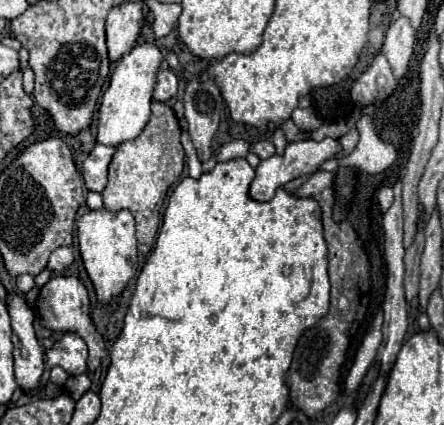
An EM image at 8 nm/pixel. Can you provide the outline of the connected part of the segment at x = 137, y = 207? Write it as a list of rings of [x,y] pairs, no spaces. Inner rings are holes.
[[[152,101],[152,117],[146,123],[144,131],[132,139],[124,141],[116,147],[116,153],[112,157],[110,169],[108,169],[108,185],[102,193],[104,207],[108,211],[126,209],[136,219],[136,239],[138,239],[138,251],[148,255],[160,223],[160,203],[166,197],[168,189],[176,179],[180,177],[184,167],[184,149],[180,145],[180,127],[178,119],[170,105]]]

